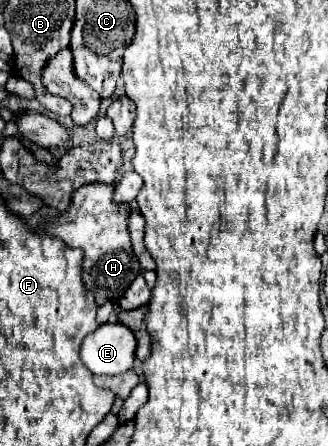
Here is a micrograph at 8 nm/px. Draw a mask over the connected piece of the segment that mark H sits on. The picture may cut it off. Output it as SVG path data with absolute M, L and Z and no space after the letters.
M87 184L79 188L73 196L73 204L67 214L49 220L45 232L61 238L71 248L81 248L85 252L83 260L83 280L99 304L107 300L117 300L129 288L129 284L141 274L139 260L131 246L129 236L129 204L113 202L113 184Z

